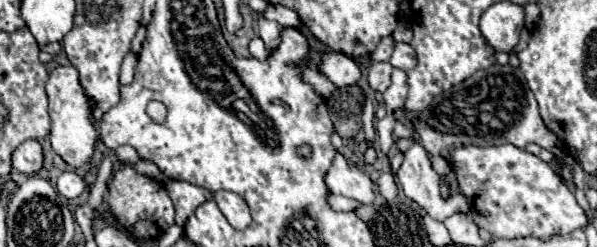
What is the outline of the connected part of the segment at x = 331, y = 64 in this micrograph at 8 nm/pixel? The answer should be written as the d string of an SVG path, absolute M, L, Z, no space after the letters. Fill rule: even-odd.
M326 51L322 55L320 61L320 71L336 85L336 87L344 87L344 85L354 85L362 73L360 67L356 65L356 61L344 53L336 53L336 51Z

